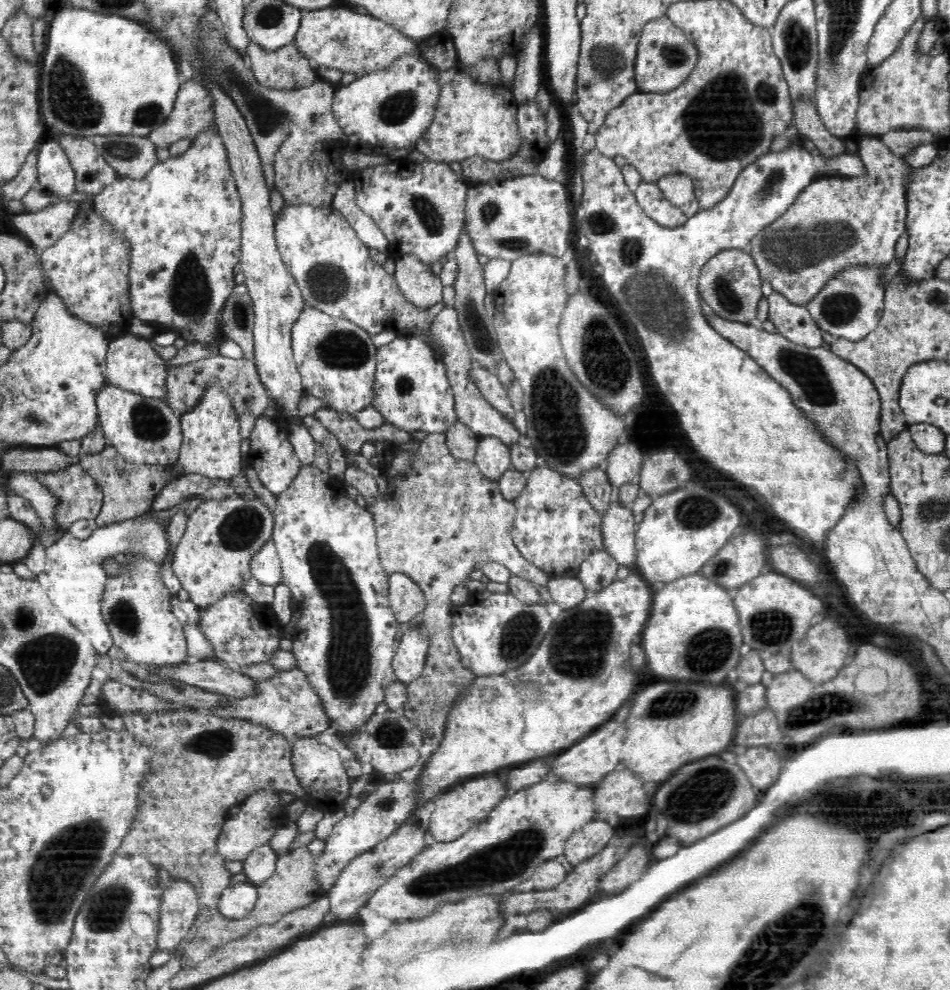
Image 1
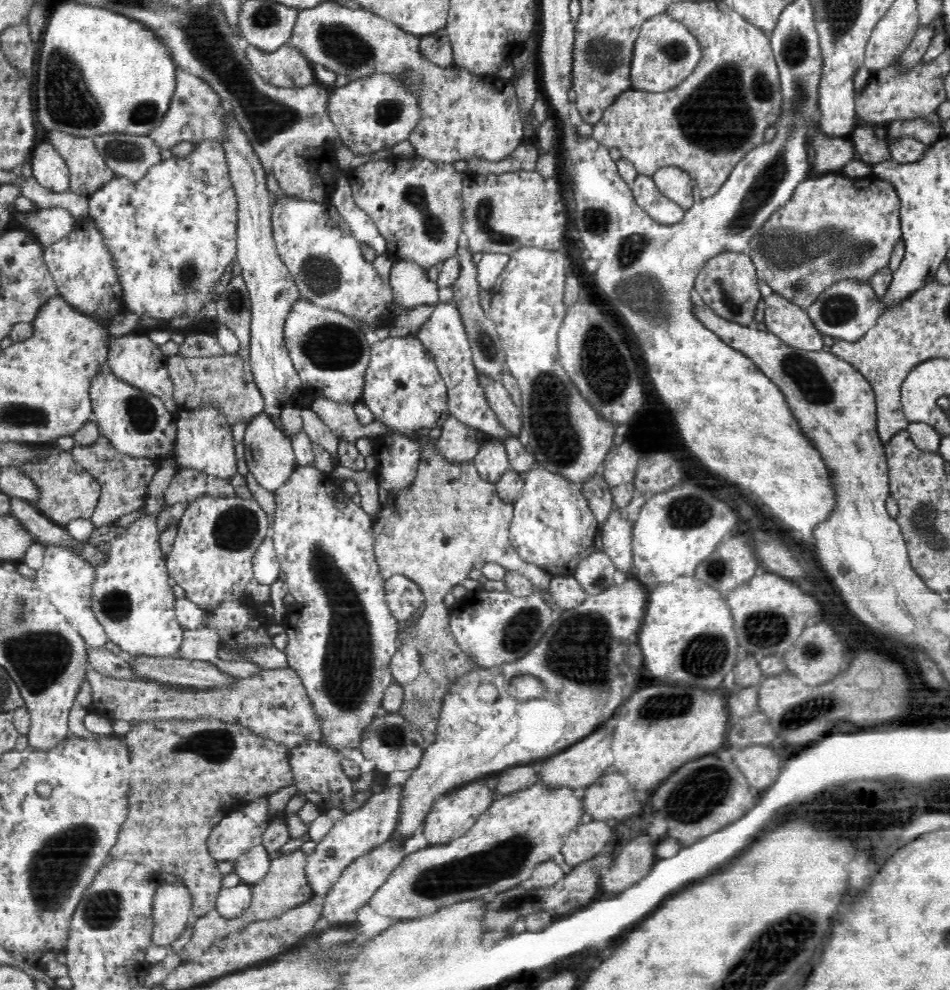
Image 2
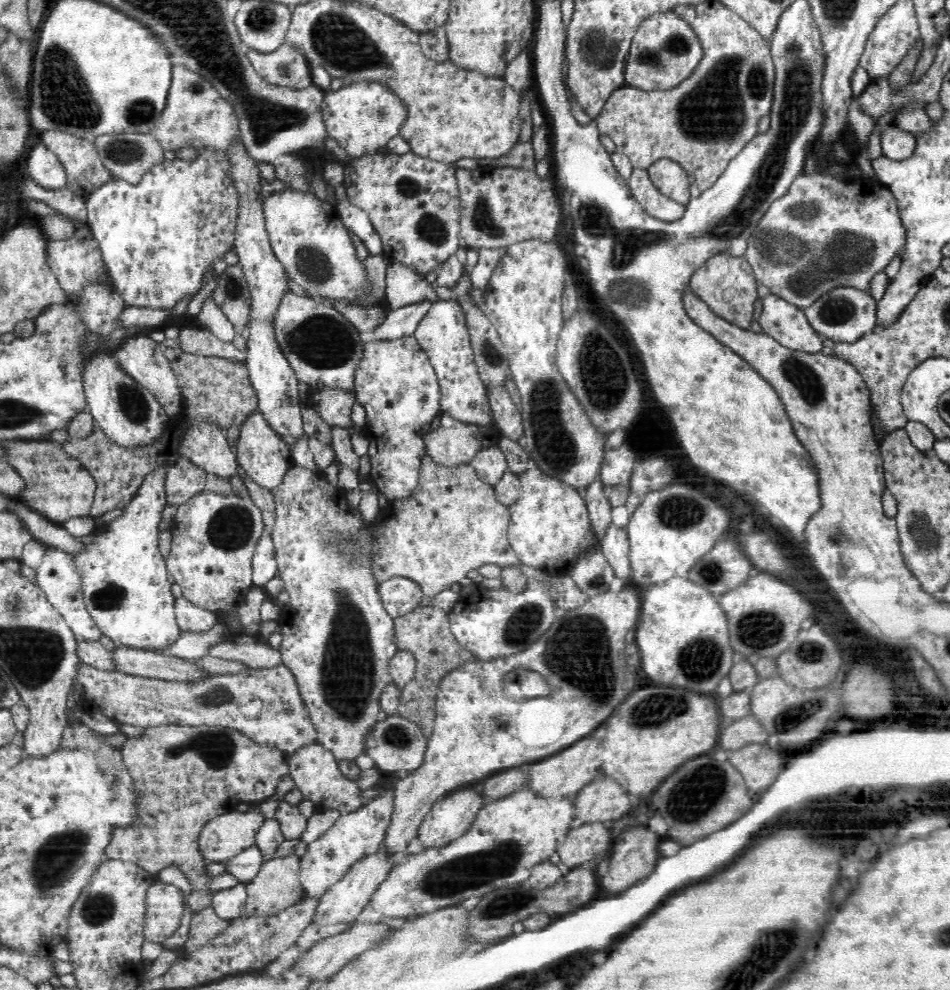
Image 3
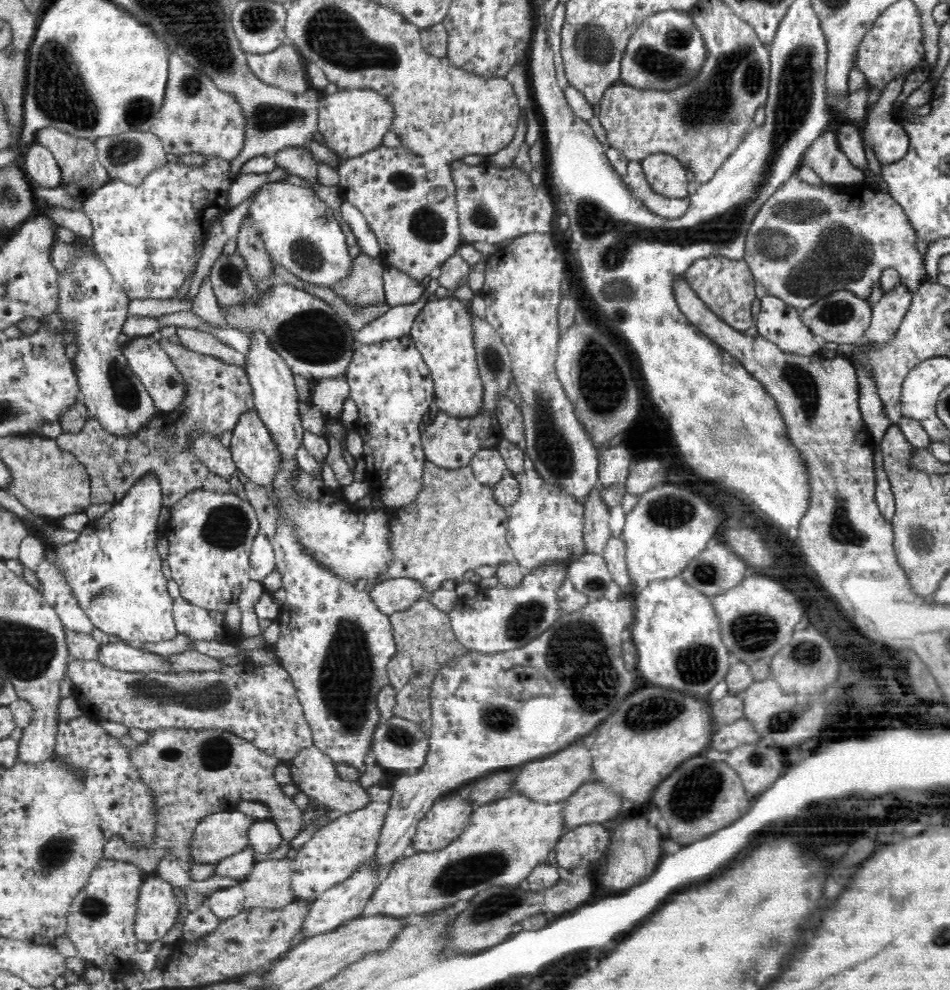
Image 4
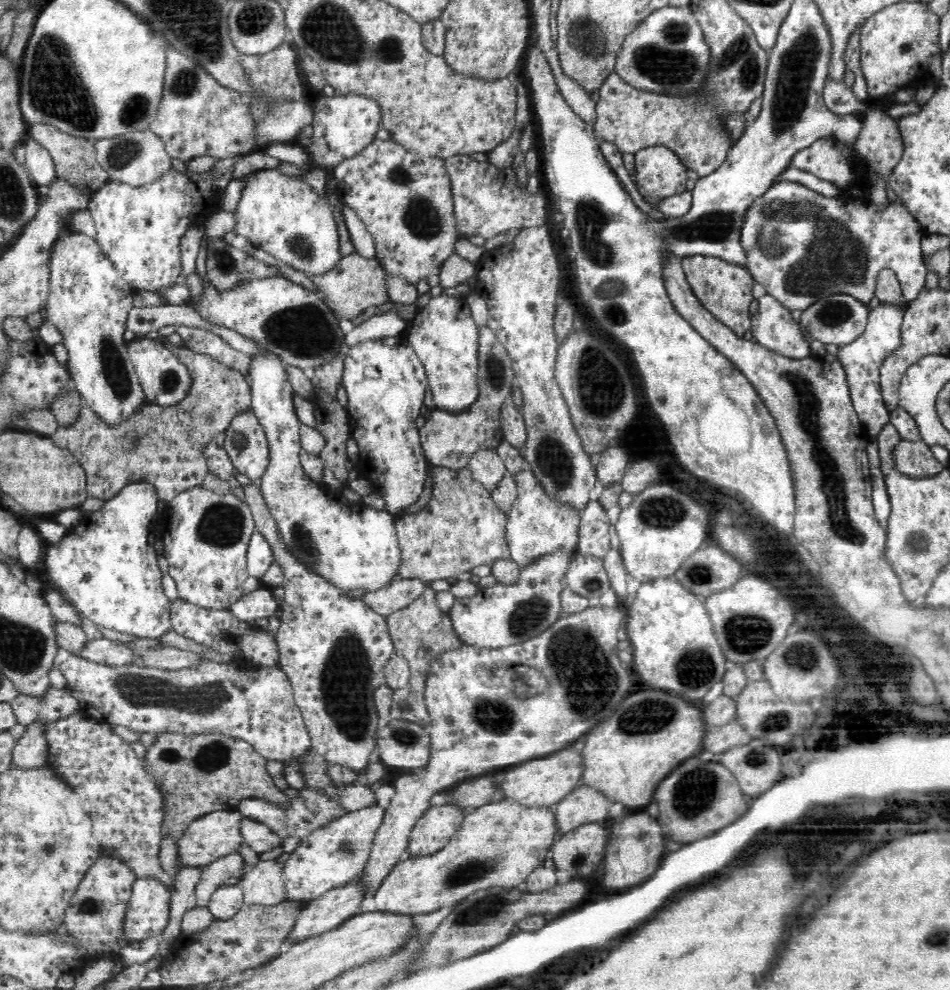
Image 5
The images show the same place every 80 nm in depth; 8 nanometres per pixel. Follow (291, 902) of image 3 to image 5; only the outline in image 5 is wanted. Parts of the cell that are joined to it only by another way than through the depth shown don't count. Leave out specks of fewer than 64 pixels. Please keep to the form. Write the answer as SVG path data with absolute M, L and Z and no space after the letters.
M262 858L256 866L249 868L239 885L244 893L244 904L248 906L278 906L287 900L287 887L283 879L283 866L277 860Z

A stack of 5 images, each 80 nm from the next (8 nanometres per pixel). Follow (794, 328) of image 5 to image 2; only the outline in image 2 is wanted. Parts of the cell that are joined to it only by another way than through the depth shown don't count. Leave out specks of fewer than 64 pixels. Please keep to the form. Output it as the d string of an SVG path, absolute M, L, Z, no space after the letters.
M772 293L763 300L766 308L762 321L769 332L788 346L804 350L824 348L824 334L814 326L807 309L791 303L778 293Z

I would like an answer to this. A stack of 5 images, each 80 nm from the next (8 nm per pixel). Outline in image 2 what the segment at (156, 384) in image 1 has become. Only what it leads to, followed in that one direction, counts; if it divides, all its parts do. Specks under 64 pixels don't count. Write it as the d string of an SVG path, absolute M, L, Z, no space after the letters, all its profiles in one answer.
M128 333L112 337L109 342L106 366L121 381L126 381L137 389L160 398L168 412L176 413L180 409L174 401L174 383L172 383L172 377L168 372L167 356L148 336L135 336Z

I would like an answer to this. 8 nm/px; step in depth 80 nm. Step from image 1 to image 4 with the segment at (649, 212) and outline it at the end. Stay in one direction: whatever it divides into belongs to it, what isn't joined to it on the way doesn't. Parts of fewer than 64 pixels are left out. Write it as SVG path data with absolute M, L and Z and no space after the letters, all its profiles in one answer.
M630 160L625 180L636 194L636 198L654 215L666 219L681 218L689 210L689 197L668 198L651 190L650 183L642 174L641 166Z

